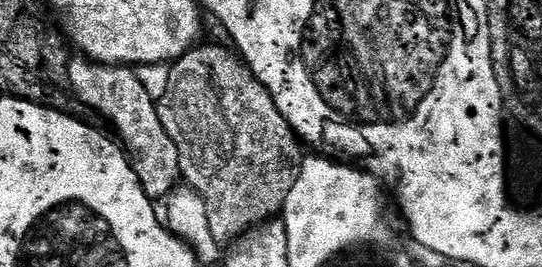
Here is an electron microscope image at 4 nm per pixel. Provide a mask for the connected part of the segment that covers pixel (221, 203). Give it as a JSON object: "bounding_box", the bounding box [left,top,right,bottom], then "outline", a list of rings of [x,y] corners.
{"bounding_box":[157,46,304,245],"outline":[[[195,46],[174,60],[168,89],[164,89],[157,100],[158,116],[178,150],[185,186],[197,191],[206,202],[208,229],[212,229],[212,237],[216,237],[219,245],[230,245],[253,227],[281,212],[288,193],[292,193],[292,185],[296,185],[298,174],[302,172],[304,147],[280,109],[276,109],[268,89],[250,72],[241,55],[229,46],[202,46]]]}

